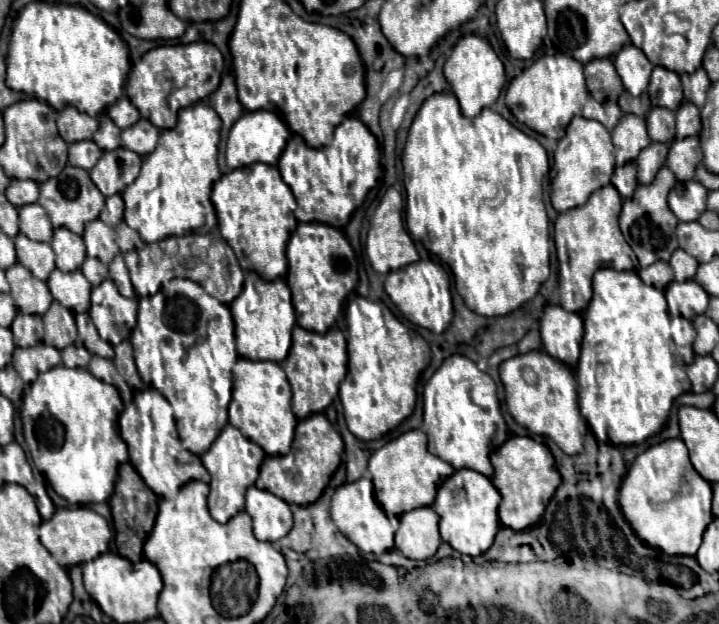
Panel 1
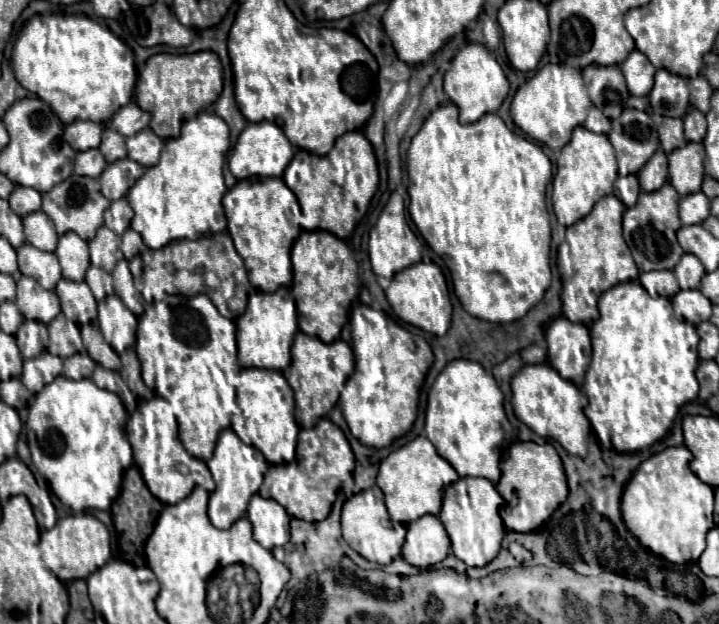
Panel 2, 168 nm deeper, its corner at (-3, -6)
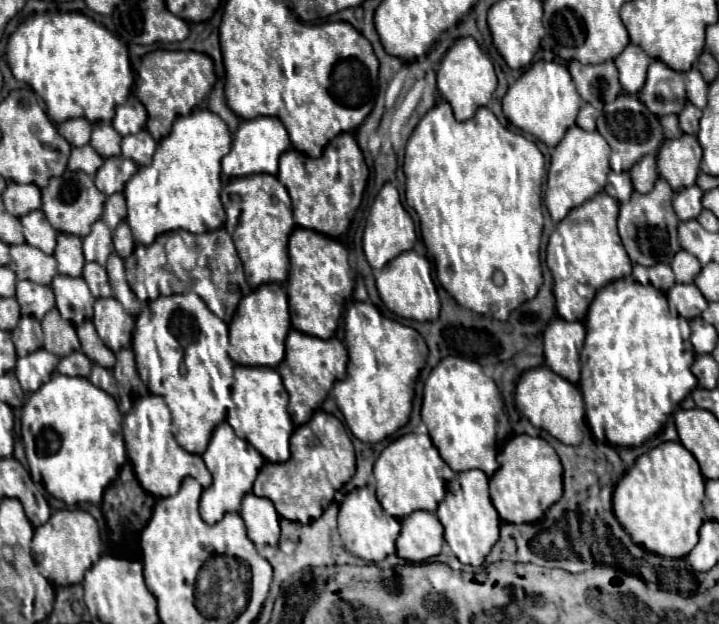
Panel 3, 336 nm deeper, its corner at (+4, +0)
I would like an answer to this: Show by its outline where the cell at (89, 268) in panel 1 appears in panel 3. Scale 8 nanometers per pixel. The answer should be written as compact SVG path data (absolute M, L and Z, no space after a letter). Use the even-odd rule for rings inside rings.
M88 262L84 266L84 272L82 272L82 278L86 280L90 292L94 298L100 298L100 296L110 296L112 290L108 286L108 278L106 278L106 270L96 264L96 262Z

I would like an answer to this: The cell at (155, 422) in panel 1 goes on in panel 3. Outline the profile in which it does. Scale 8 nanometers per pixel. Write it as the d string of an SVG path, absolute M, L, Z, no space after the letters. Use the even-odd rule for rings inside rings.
M158 384L150 388L148 396L138 399L128 416L124 418L124 442L126 442L126 454L134 466L136 478L140 480L142 488L154 494L156 498L166 498L178 492L182 480L186 476L196 478L202 488L208 488L212 484L212 476L208 468L204 468L204 460L196 454L184 452L174 438L172 432L172 412L166 404L166 400L158 394Z

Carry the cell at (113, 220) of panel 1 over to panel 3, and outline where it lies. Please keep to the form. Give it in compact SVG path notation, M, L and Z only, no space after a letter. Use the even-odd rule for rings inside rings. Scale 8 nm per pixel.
M120 192L116 196L108 196L100 220L104 220L114 230L124 218L126 218L126 200L124 200L124 196Z

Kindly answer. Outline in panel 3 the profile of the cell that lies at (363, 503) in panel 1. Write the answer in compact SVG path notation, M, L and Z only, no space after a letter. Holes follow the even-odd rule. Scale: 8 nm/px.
M368 486L364 488L356 488L352 490L344 502L340 504L340 514L338 514L338 530L342 536L342 542L346 546L348 552L352 552L354 556L366 560L366 562L380 562L386 556L396 552L396 538L400 534L400 522L392 516L386 516L376 492L370 490Z

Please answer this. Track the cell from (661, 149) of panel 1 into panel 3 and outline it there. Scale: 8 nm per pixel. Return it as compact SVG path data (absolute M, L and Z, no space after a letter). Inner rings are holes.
M644 156L640 158L632 168L630 168L630 178L634 184L634 190L638 192L650 192L652 184L658 178L658 170L656 170L656 158L654 156Z

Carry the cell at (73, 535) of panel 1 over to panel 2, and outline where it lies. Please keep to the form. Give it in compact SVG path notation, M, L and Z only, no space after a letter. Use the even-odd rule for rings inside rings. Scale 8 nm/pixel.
M86 512L69 515L59 520L51 530L41 532L41 556L45 566L61 582L85 580L111 558L109 530L103 522Z

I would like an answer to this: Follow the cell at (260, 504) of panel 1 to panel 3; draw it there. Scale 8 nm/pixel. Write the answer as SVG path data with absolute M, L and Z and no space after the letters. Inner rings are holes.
M252 492L244 496L240 516L248 528L248 538L256 544L274 546L280 538L280 516L268 498L254 496Z

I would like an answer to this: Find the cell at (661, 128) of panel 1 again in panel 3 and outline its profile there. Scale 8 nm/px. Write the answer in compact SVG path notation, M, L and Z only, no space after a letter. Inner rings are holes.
M662 116L660 124L662 124L662 130L664 130L666 138L680 138L682 136L682 130L678 126L678 118L676 116Z

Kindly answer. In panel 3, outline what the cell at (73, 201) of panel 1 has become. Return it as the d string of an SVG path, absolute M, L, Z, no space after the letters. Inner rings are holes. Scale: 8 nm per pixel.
M66 170L62 176L52 178L46 188L42 188L42 212L54 230L76 234L84 238L90 232L90 226L100 218L106 196L94 186L94 180L84 172Z

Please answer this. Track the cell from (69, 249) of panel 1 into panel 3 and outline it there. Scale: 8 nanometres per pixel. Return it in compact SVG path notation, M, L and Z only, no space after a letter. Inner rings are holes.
M58 234L54 258L58 262L58 272L66 276L80 276L84 268L82 240L72 234Z

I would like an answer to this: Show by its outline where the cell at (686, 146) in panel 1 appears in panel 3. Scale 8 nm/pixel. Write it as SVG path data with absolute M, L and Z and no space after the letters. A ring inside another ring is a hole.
M682 134L676 140L666 140L658 152L658 172L674 190L692 186L700 172L700 156L696 136Z

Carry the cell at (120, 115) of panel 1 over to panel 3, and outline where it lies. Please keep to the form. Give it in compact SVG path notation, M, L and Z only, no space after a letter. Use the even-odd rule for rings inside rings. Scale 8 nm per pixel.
M128 96L128 100L116 108L112 126L116 128L116 132L126 136L140 132L144 124L146 124L146 108L140 104L140 100L136 100L136 96Z

